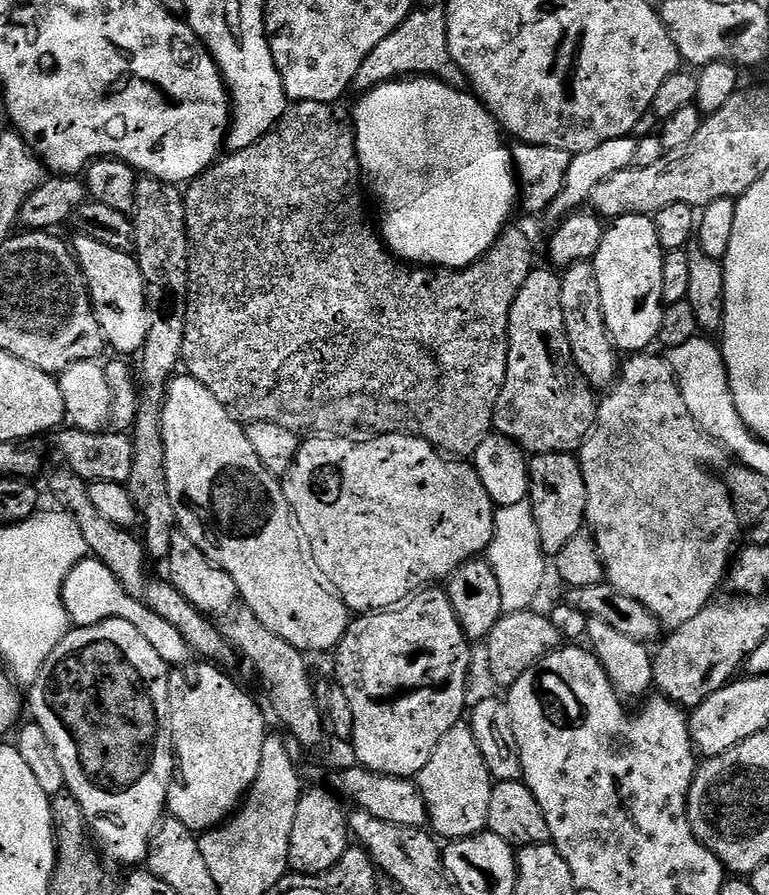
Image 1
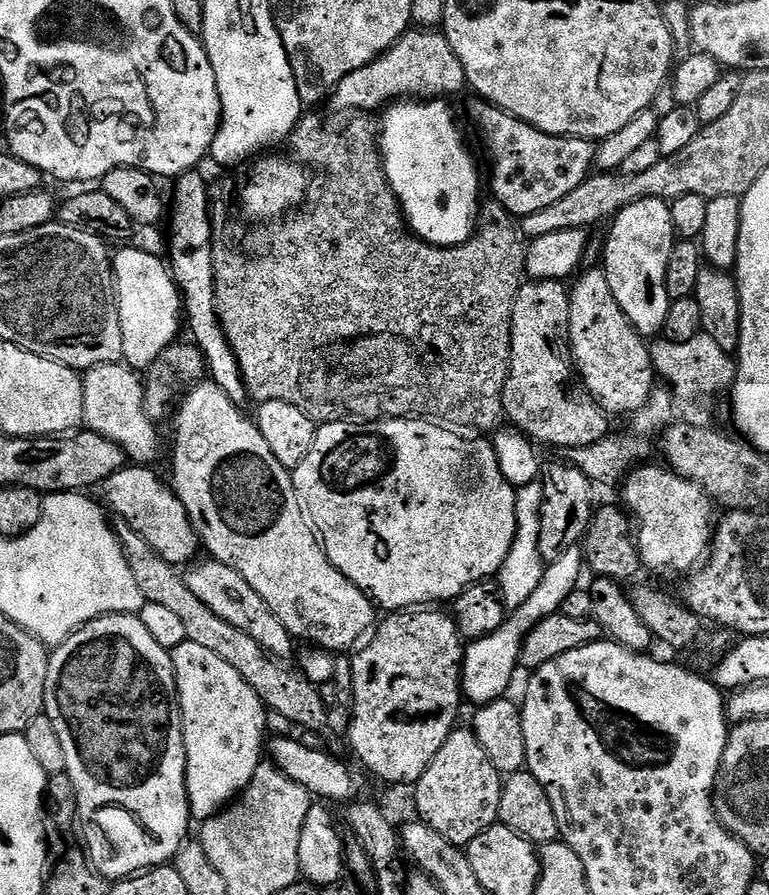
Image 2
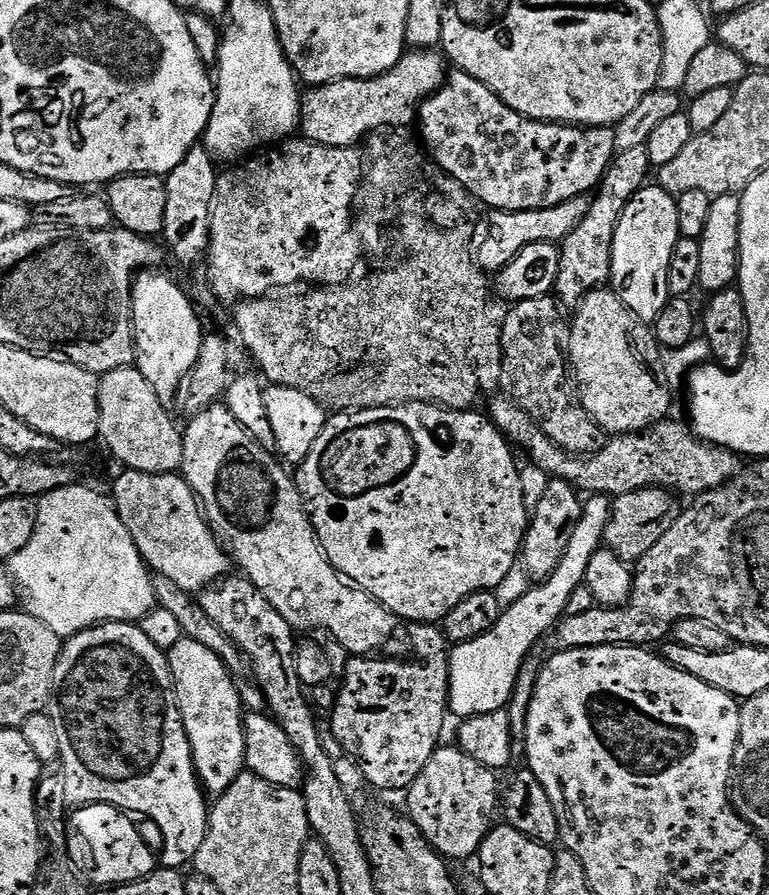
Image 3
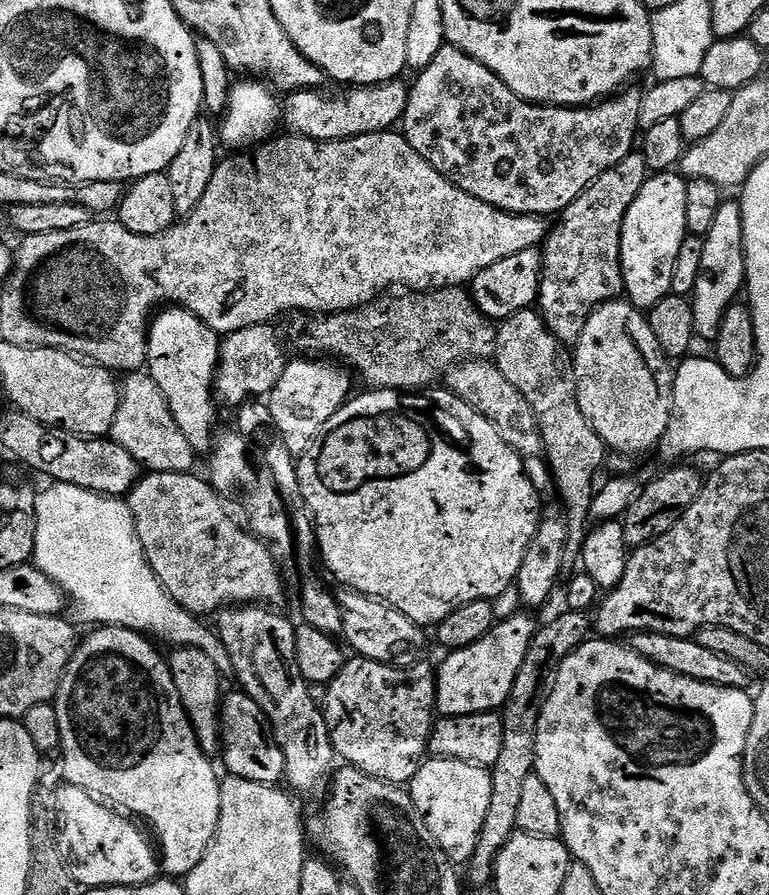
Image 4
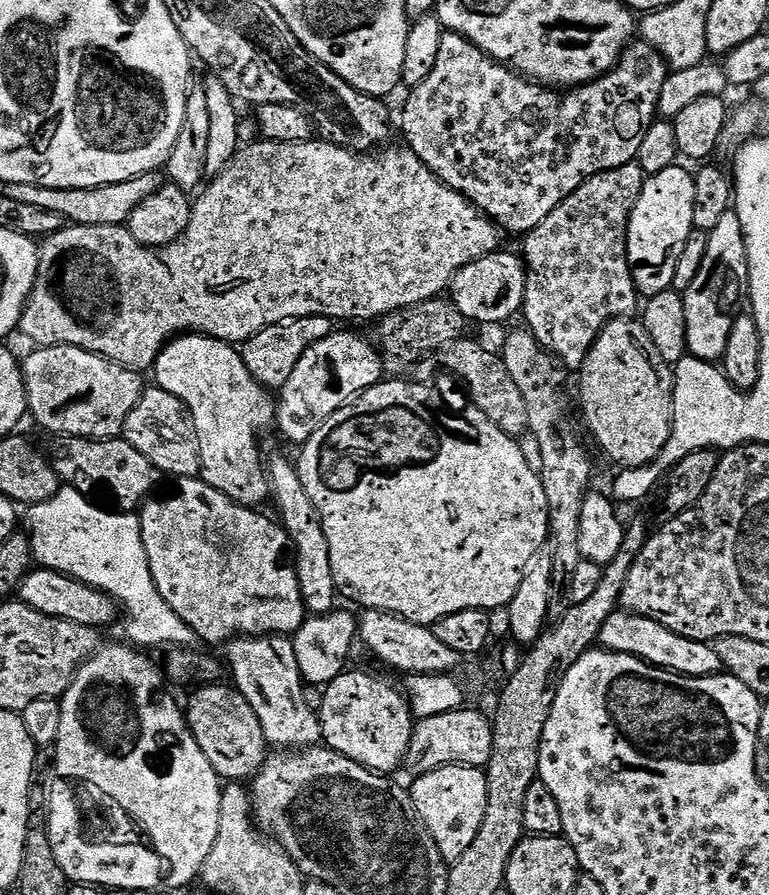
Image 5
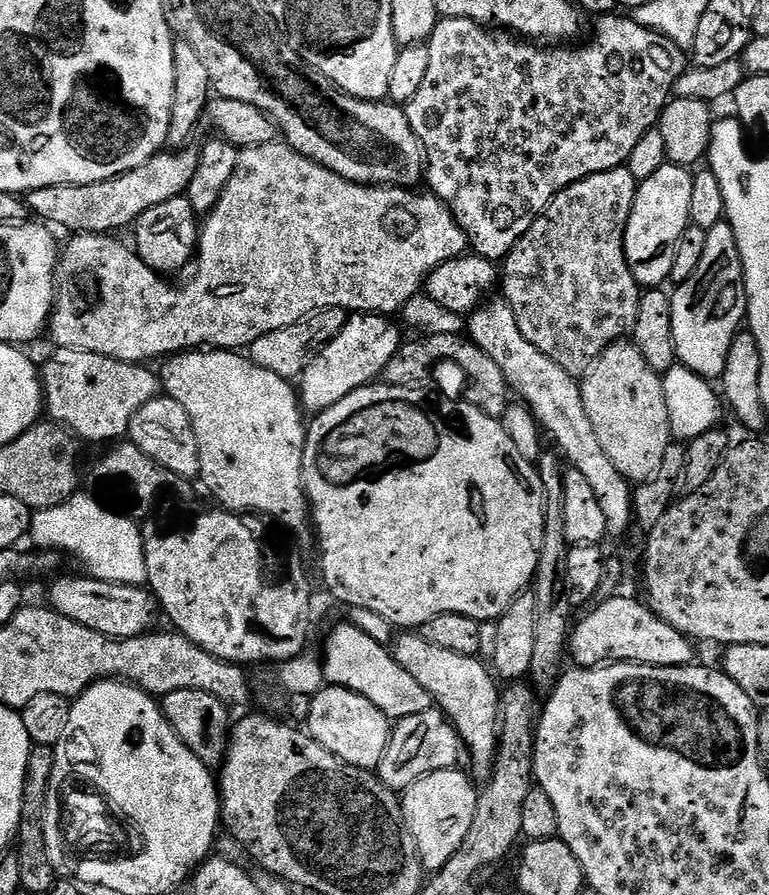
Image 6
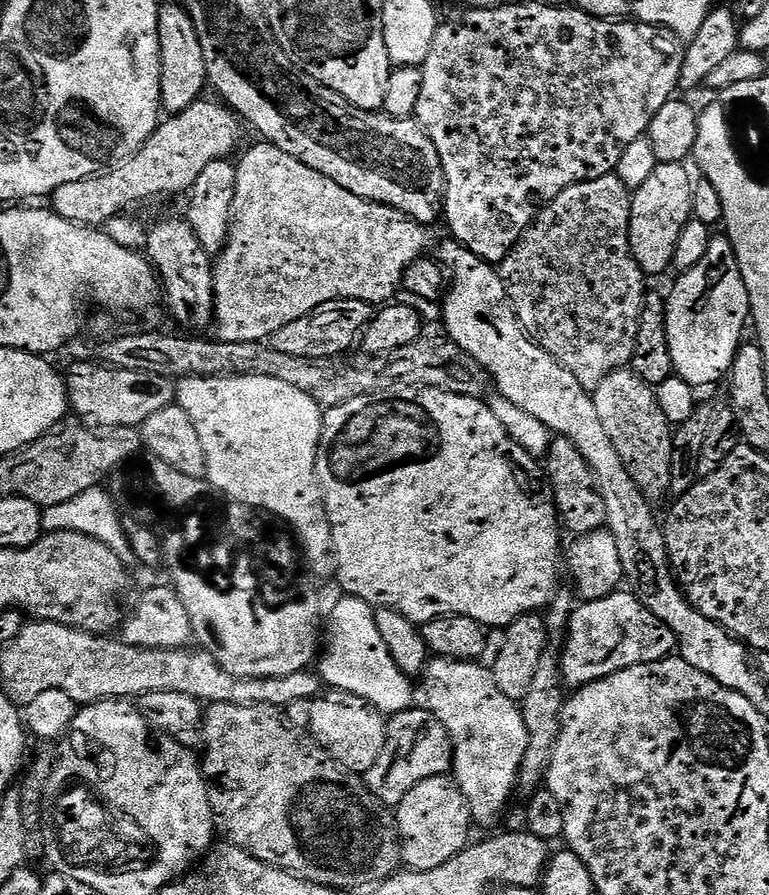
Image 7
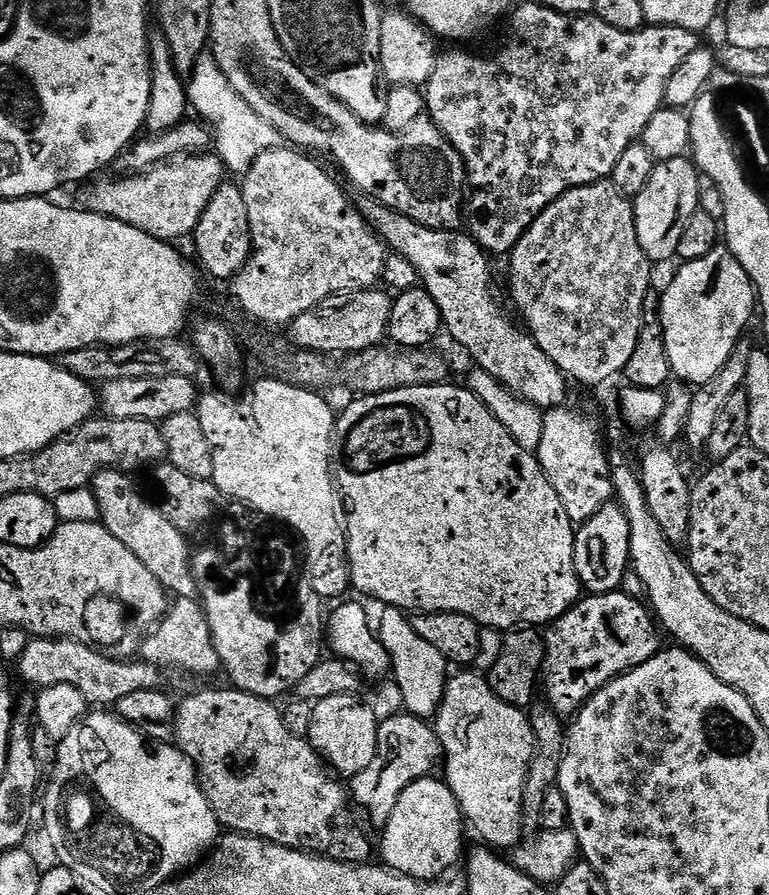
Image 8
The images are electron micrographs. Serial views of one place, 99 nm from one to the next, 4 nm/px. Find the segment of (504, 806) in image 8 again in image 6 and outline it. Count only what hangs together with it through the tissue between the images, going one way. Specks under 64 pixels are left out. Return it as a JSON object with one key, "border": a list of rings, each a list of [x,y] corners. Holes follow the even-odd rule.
{"border":[[[419,634],[397,635],[394,640],[394,655],[402,670],[412,675],[414,682],[418,682],[418,686],[425,688],[432,696],[435,707],[439,708],[458,730],[458,734],[464,740],[465,748],[470,753],[470,765],[472,764],[473,768],[471,771],[475,779],[480,782],[487,781],[492,767],[496,765],[496,754],[500,750],[500,697],[502,695],[501,689],[499,687],[496,689],[498,680],[490,671],[489,665],[483,659],[454,654],[454,650],[434,646],[434,642],[426,642]]]}

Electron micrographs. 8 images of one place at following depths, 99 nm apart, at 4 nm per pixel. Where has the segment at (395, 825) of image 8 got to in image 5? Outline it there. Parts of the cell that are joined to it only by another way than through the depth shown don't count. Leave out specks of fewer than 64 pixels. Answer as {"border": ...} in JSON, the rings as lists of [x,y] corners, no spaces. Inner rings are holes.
{"border":[[[451,764],[445,768],[436,768],[425,776],[415,777],[412,783],[412,804],[424,823],[430,839],[436,843],[440,856],[447,862],[454,862],[466,854],[470,842],[482,826],[486,814],[486,794],[488,777],[485,769],[467,768],[465,764]]]}

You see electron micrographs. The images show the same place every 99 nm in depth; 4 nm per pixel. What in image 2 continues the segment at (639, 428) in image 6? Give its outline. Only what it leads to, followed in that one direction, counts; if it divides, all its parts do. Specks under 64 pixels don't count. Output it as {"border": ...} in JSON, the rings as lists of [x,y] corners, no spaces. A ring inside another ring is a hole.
{"border":[[[596,266],[593,272],[586,272],[575,281],[577,284],[573,283],[570,288],[571,359],[574,361],[574,368],[579,379],[596,405],[609,417],[628,415],[631,417],[646,406],[646,402],[652,396],[652,391],[658,386],[658,375],[652,366],[651,350],[645,337],[641,336],[640,331],[626,318],[622,306],[618,306],[614,298],[614,290],[610,290],[610,282],[606,282],[603,267]]]}

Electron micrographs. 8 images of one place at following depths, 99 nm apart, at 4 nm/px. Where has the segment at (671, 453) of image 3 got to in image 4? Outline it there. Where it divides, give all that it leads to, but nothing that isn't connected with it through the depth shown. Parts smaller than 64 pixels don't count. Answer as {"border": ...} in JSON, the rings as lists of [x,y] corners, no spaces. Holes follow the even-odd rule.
{"border":[[[487,359],[469,360],[463,366],[457,367],[452,374],[451,391],[457,396],[463,396],[467,407],[483,414],[494,426],[494,430],[498,430],[506,446],[513,448],[521,458],[539,456],[543,453],[544,443],[540,427],[535,420],[534,410],[522,394],[502,376],[502,372],[496,368],[495,363]]]}

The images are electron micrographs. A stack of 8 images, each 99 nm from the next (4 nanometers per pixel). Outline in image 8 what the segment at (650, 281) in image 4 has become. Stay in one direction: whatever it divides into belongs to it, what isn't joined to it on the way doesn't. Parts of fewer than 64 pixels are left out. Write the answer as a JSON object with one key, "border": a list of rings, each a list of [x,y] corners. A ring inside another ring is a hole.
{"border":[[[679,156],[669,160],[661,160],[650,174],[650,182],[646,182],[646,190],[634,198],[632,209],[634,210],[634,222],[638,230],[638,242],[642,250],[648,255],[649,260],[659,262],[659,260],[672,260],[678,250],[678,241],[682,239],[682,230],[690,218],[700,208],[700,178],[695,163],[688,156]]]}

